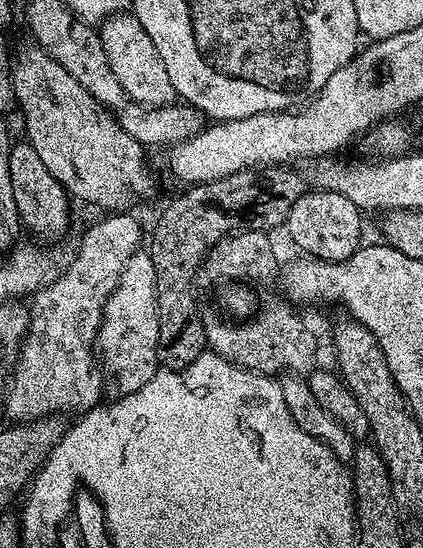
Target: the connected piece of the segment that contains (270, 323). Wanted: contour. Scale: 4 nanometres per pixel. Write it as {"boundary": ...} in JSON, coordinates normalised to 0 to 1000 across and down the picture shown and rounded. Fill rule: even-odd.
{"boundary":[[[676,549],[638,553],[610,577],[603,573],[579,586],[556,588],[563,589],[556,597],[534,597],[527,604],[499,602],[492,611],[494,639],[560,670],[608,677],[612,684],[648,688],[660,682],[655,677],[671,677],[697,688],[730,686],[749,664],[742,661],[752,655],[752,626],[723,599],[721,586],[693,564]]]}

